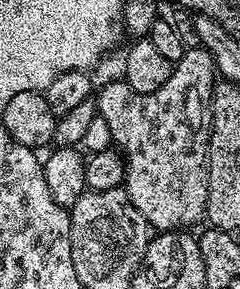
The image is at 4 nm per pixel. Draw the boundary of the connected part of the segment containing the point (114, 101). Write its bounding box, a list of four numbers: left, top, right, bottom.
[96,46,216,232]

